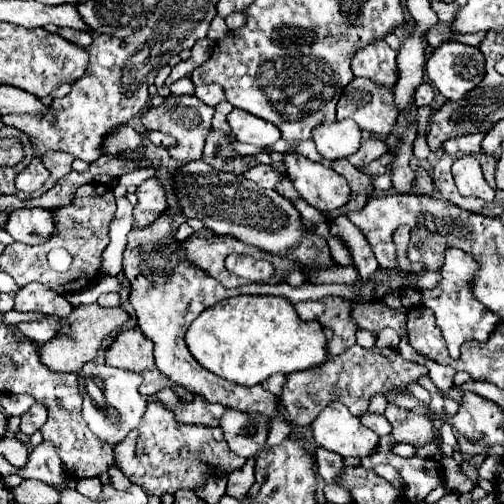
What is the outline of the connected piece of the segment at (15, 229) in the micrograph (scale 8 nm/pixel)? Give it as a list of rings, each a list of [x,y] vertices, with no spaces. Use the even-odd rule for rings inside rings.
[[[16,209],[8,215],[6,231],[20,243],[40,245],[52,237],[56,225],[48,209]]]

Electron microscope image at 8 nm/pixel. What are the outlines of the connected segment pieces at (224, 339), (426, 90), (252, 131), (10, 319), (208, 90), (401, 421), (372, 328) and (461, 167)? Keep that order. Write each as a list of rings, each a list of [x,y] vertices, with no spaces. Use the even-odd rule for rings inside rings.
[[[238,295],[218,301],[192,321],[192,325],[186,331],[186,345],[192,357],[204,369],[244,387],[258,385],[274,373],[288,375],[294,371],[304,371],[322,365],[328,359],[328,339],[322,333],[320,321],[302,321],[288,299],[272,295]]]
[[[422,83],[422,85],[416,89],[416,93],[414,93],[414,101],[416,101],[418,107],[430,105],[432,99],[434,99],[434,89],[432,89],[430,83]]]
[[[234,109],[228,115],[228,123],[240,143],[270,147],[280,139],[280,129],[276,129],[276,125],[264,119],[258,119],[256,115],[250,115],[248,111],[242,111],[242,109]]]
[[[8,311],[6,313],[6,324],[18,325],[24,323],[24,321],[34,321],[34,319],[40,319],[40,317],[46,317],[38,311],[32,311],[32,313],[18,313],[18,311]]]
[[[200,85],[200,87],[196,87],[196,93],[194,93],[200,101],[204,101],[204,103],[208,103],[208,105],[212,105],[212,107],[216,107],[220,101],[224,101],[224,91],[222,91],[222,87],[220,85]]]
[[[388,405],[384,411],[384,417],[392,425],[392,437],[398,443],[410,443],[412,447],[422,447],[430,443],[434,437],[432,421],[424,415]]]
[[[374,301],[368,305],[354,303],[350,317],[354,325],[370,333],[380,333],[382,329],[390,327],[400,335],[406,335],[406,313],[400,309],[390,309],[384,301]]]
[[[466,155],[466,157],[456,159],[452,165],[452,175],[456,179],[460,195],[474,195],[484,201],[494,199],[494,189],[486,183],[476,157]]]

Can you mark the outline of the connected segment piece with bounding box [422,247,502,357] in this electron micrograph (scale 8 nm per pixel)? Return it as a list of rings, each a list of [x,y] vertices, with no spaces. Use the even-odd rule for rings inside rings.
[[[450,247],[446,249],[446,261],[442,265],[442,281],[434,289],[422,291],[422,305],[434,311],[438,327],[442,331],[442,337],[446,339],[448,351],[454,357],[456,351],[462,347],[464,341],[488,341],[492,335],[492,329],[502,321],[502,317],[496,317],[490,309],[484,309],[476,297],[472,297],[472,277],[476,277],[476,269],[480,269],[480,263],[462,249]]]

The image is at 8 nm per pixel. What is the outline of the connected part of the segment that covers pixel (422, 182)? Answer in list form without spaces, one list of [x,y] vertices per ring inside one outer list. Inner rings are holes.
[[[416,169],[416,183],[414,183],[414,195],[434,195],[434,183],[426,169]]]

